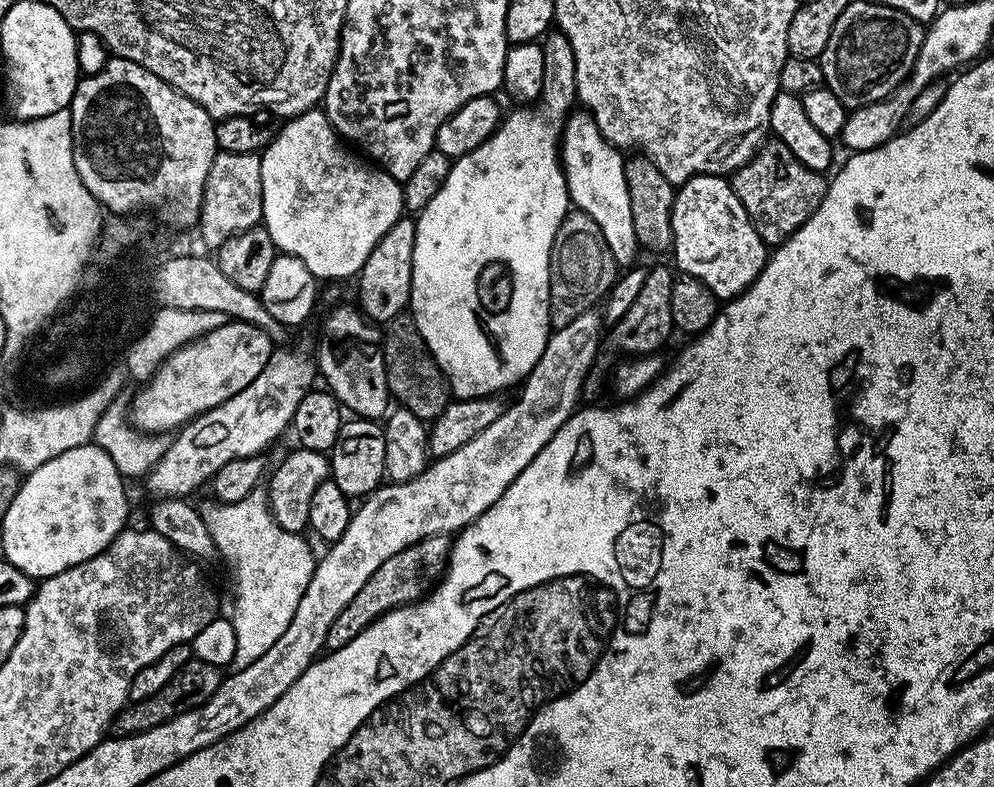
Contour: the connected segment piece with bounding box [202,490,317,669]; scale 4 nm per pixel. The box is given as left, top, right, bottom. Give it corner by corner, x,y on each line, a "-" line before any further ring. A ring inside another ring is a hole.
263,491
252,492
233,504
211,502
203,505
202,515
210,538
214,538
217,553
232,567
236,575
236,609
230,613
238,646
231,662
233,669
250,666
290,626
294,610
316,569
317,557
299,532
287,532
268,509
268,497

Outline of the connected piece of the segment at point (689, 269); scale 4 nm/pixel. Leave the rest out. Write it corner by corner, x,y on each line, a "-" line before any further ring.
702,174
679,185
672,207
672,225
675,267
680,267
683,275
706,282
717,301
727,302
741,296
768,261
769,245
758,238
758,230
754,230
742,202
738,202
731,183
723,176

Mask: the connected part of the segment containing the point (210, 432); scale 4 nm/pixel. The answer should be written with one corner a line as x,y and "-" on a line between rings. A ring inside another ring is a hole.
280,346
273,351
273,354
270,359
266,362
266,366
262,366
262,374
258,374
258,378
254,378
254,382
250,382
250,386
246,386
242,390
238,390
238,394
234,394
227,400
226,402
222,402
218,406
214,406
208,412
201,412
199,416
196,417
195,420
183,425
171,437
170,443
168,445
167,450
163,452
160,456
160,460
152,465
152,471
148,473
146,477
146,483
148,483
148,488
153,492
153,497
156,498
188,498
191,497
191,492
195,490
195,488
205,487
206,482
211,481
212,475
218,470
222,470
222,466
226,466
226,462
234,462
234,458
246,458
247,456
258,456
261,455
265,450
264,447
267,444
272,444
276,439
279,438
283,432
287,433
289,431
292,419
294,418
294,410
298,410
298,402
302,402
302,398
304,395
310,391
313,391
314,384
312,384
312,379
317,379
318,376
318,368
314,363
313,357
311,355
308,356
303,352
300,348
284,348
288,346

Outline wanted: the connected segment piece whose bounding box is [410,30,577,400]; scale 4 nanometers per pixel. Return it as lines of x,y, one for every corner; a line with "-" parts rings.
552,30
543,37
544,50
544,85
540,91
540,99
531,106
524,106
521,112
512,112
501,119
496,132
482,146
470,150
470,154
453,159
452,169
438,194
415,217
416,237
414,238
414,262
412,263
412,299
410,315
416,321
418,330
426,342
429,352
436,360
440,371
444,373
451,395
457,400
473,400
479,396
494,396
503,393
503,388
515,389
534,370
538,358
542,358
542,350
546,350
546,342
553,331
550,318
550,250
554,242
554,234
562,222
562,218
570,211
568,187
564,177
564,169
560,163
560,142
564,135
568,107
577,103
576,75
574,74
574,50
570,50
570,42
559,30

